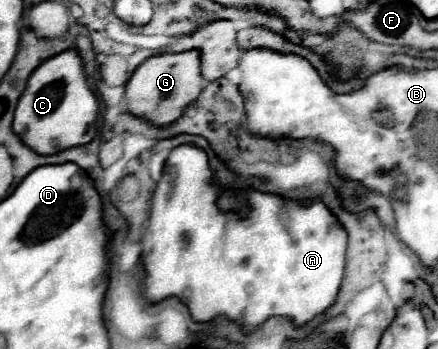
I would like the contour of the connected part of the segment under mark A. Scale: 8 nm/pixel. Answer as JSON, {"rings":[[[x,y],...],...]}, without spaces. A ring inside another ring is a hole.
{"rings":[[[184,143],[170,151],[162,179],[156,183],[150,201],[150,225],[142,243],[142,259],[146,267],[146,297],[156,303],[170,295],[180,297],[196,321],[210,321],[216,315],[226,315],[246,329],[254,329],[272,315],[290,317],[296,325],[304,325],[312,317],[324,313],[338,295],[344,275],[344,253],[348,233],[332,215],[328,205],[314,197],[308,203],[286,199],[274,193],[246,189],[250,203],[246,217],[224,213],[216,201],[224,187],[214,181],[214,171],[208,163],[208,153],[196,145]]]}

